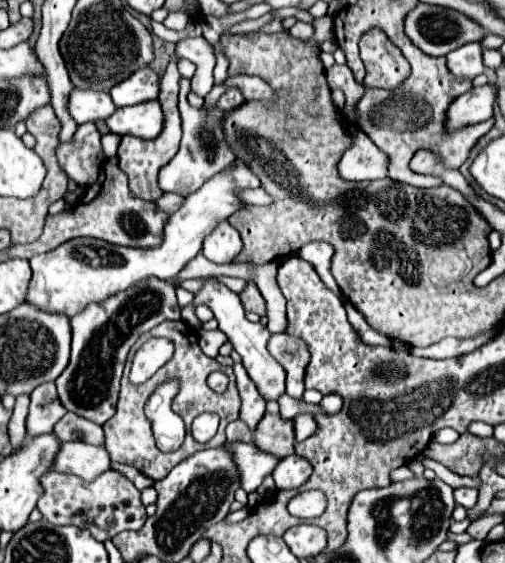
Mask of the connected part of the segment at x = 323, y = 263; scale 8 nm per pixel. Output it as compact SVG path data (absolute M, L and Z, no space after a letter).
M316 241L316 243L308 243L304 245L298 255L306 261L310 261L314 265L314 269L318 271L320 279L324 281L324 285L328 289L332 289L336 295L342 297L332 273L330 273L330 261L332 261L332 255L334 255L334 247L330 243L324 243L324 241Z

